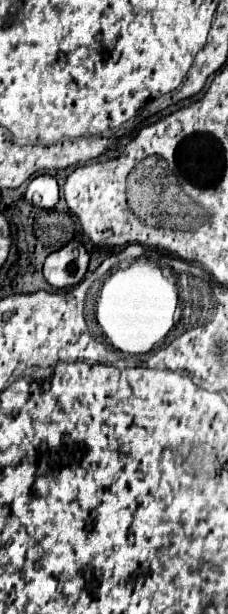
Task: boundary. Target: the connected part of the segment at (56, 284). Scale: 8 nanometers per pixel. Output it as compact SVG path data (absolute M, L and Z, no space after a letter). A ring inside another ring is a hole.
M71 240L57 252L49 254L43 266L43 276L53 288L71 288L83 280L89 254L81 242Z

